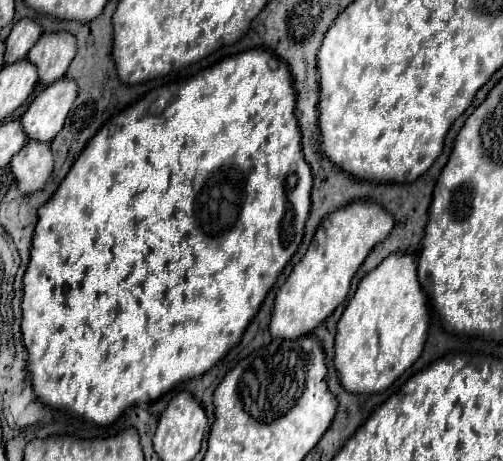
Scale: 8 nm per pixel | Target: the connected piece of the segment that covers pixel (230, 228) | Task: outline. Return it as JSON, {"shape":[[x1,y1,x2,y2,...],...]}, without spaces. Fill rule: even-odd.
{"shape":[[254,48,223,58,184,81,153,89,109,119,86,144,86,150,78,154,52,200,40,208,30,264,24,274,22,340,28,352,34,392,44,404,72,410,86,416,90,422,106,426,128,406,136,402,154,402,178,382,202,376,240,342,242,332,258,312,268,288,272,288,282,268,298,250,310,214,312,172,302,154,302,136,294,108,296,92,286,62,270,52,270,48]]}

